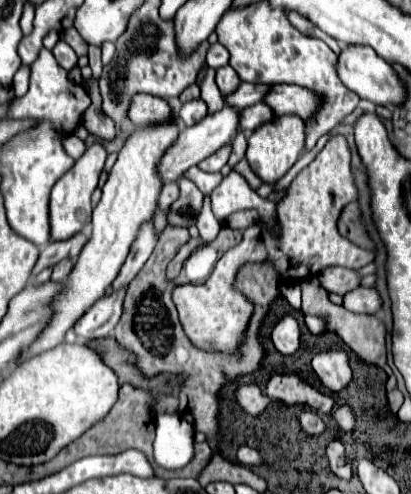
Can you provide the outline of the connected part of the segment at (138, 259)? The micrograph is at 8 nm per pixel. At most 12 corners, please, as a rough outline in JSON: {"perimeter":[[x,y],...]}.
{"perimeter":[[153,221],[139,231],[119,277],[113,293],[129,287],[149,259],[157,235]]}

